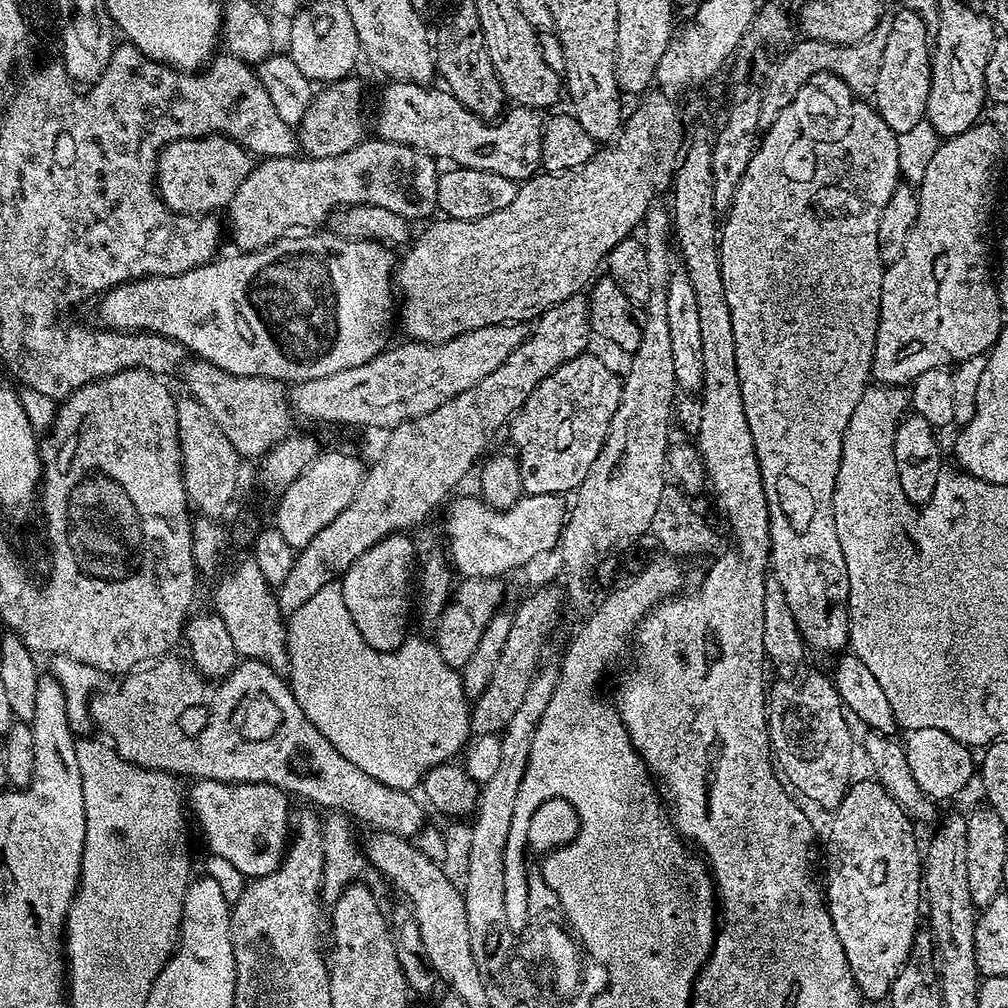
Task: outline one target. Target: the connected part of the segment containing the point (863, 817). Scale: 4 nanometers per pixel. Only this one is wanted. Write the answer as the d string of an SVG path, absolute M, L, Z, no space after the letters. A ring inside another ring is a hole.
M874 778L868 780L857 779L848 785L848 793L842 798L842 802L831 813L832 825L828 828L828 884L826 880L826 899L828 901L828 913L834 922L834 934L838 934L838 942L842 942L842 950L846 954L846 962L850 964L850 974L854 976L856 989L860 991L865 1001L880 1000L892 991L894 978L903 970L905 964L909 963L914 952L914 945L918 935L918 929L922 924L922 848L916 845L916 832L913 821L894 802L894 798Z

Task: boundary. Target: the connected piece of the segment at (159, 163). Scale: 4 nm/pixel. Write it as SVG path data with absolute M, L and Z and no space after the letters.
M213 134L175 140L164 145L156 160L156 187L160 199L173 212L181 212L183 216L212 214L217 211L215 208L227 209L238 186L242 186L253 167L252 153L228 136Z

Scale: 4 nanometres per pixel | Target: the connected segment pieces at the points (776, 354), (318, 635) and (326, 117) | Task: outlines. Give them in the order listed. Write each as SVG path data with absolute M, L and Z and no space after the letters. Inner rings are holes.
M820 72L817 76L810 77L794 94L790 103L774 118L772 124L767 125L765 132L755 145L755 152L737 184L732 204L727 208L724 216L726 218L724 220L723 217L718 228L722 290L726 292L726 306L730 310L730 326L734 332L734 362L736 377L740 380L742 406L746 412L746 422L756 451L768 507L768 529L772 543L770 572L782 588L805 645L811 651L813 648L816 652L840 654L850 644L850 601L846 562L842 558L842 546L838 542L838 530L834 526L832 494L836 485L836 474L840 469L844 431L850 414L854 414L854 406L858 406L864 389L870 384L872 350L880 317L880 291L886 271L886 265L881 262L878 254L878 218L901 179L898 164L899 142L897 133L892 132L890 126L886 126L886 122L882 122L871 103L855 96L844 82L828 72Z
M336 582L322 586L313 597L307 599L292 616L287 617L286 627L288 630L288 668L290 673L292 672L290 687L298 706L302 706L306 718L310 718L310 722L314 722L316 729L331 742L334 750L338 750L338 754L342 754L342 758L346 758L354 766L366 770L366 774L370 774L370 778L391 788L412 792L421 783L425 772L436 765L447 763L454 758L452 756L457 751L458 754L465 747L471 733L470 702L464 692L459 671L447 664L435 643L411 644L411 642L405 642L391 650L381 650L379 647L367 644L362 638L362 634L358 634L358 626L354 626L354 618L350 618L350 610L346 610L342 590L339 583Z
M354 79L337 80L321 87L306 106L298 125L298 148L305 157L317 160L337 156L365 139L364 88Z

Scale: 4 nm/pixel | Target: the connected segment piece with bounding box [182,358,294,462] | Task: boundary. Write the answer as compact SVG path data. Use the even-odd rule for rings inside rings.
M196 358L191 362L185 363L182 368L184 384L188 387L187 395L205 407L214 422L226 434L226 438L230 440L234 450L245 461L259 461L260 457L267 454L279 440L284 440L293 431L294 413L288 402L285 385L281 381L262 378L261 376L235 376L218 366L214 366L209 360Z

